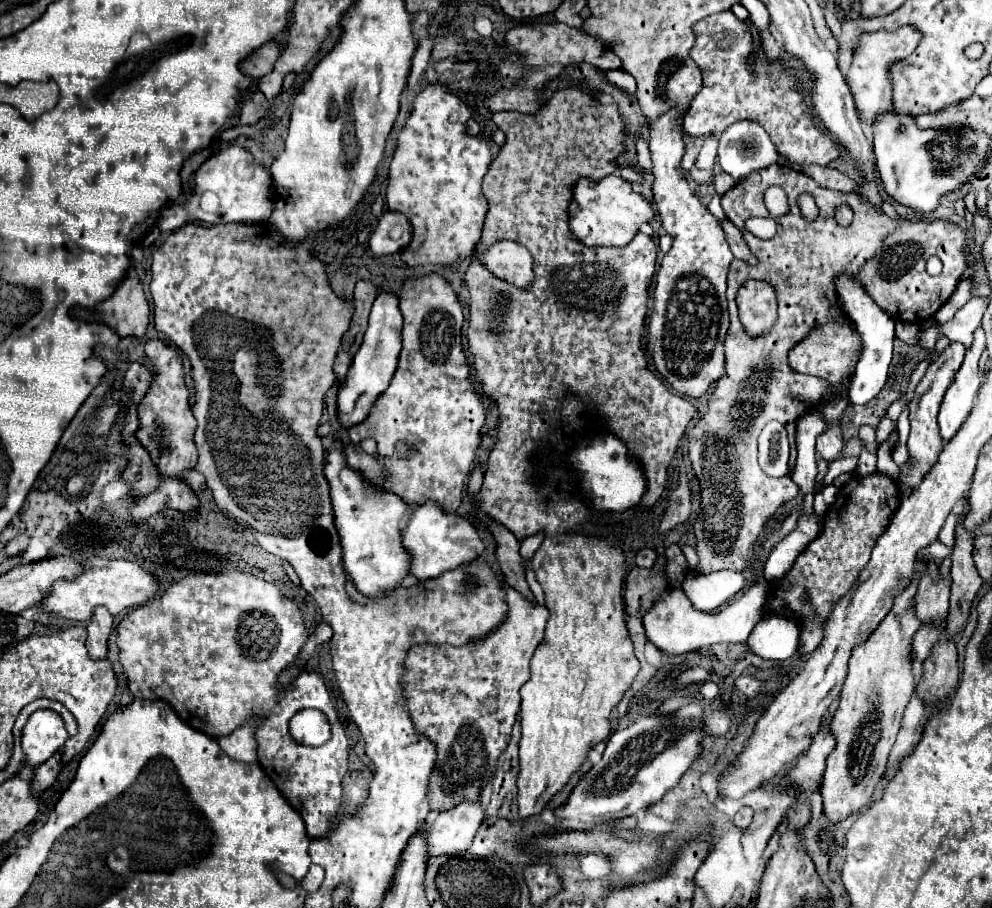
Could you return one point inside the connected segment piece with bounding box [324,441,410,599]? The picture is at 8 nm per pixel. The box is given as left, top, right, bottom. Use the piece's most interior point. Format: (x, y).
(369, 527)

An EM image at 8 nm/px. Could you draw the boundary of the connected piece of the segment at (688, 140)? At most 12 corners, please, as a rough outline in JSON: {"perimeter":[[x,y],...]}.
{"perimeter":[[684,133],[682,169],[694,165],[702,149],[704,137],[690,137]]}

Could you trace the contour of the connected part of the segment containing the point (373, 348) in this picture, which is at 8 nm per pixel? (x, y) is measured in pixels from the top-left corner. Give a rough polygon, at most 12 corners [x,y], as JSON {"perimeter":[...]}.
{"perimeter":[[376,297],[336,407],[342,429],[368,417],[396,371],[402,313]]}

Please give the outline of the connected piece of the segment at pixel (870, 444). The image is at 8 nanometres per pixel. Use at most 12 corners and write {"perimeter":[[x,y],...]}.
{"perimeter":[[860,425],[860,439],[866,441],[866,449],[876,453],[874,437],[876,429]]}

